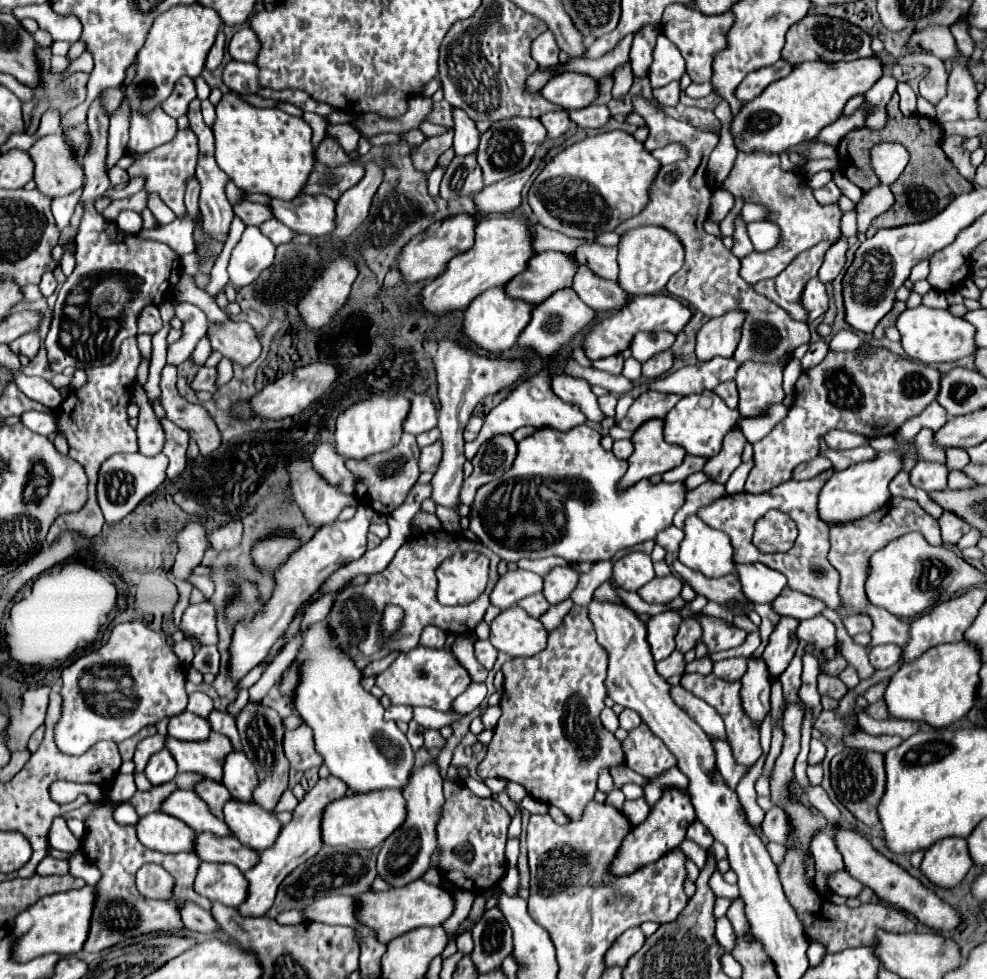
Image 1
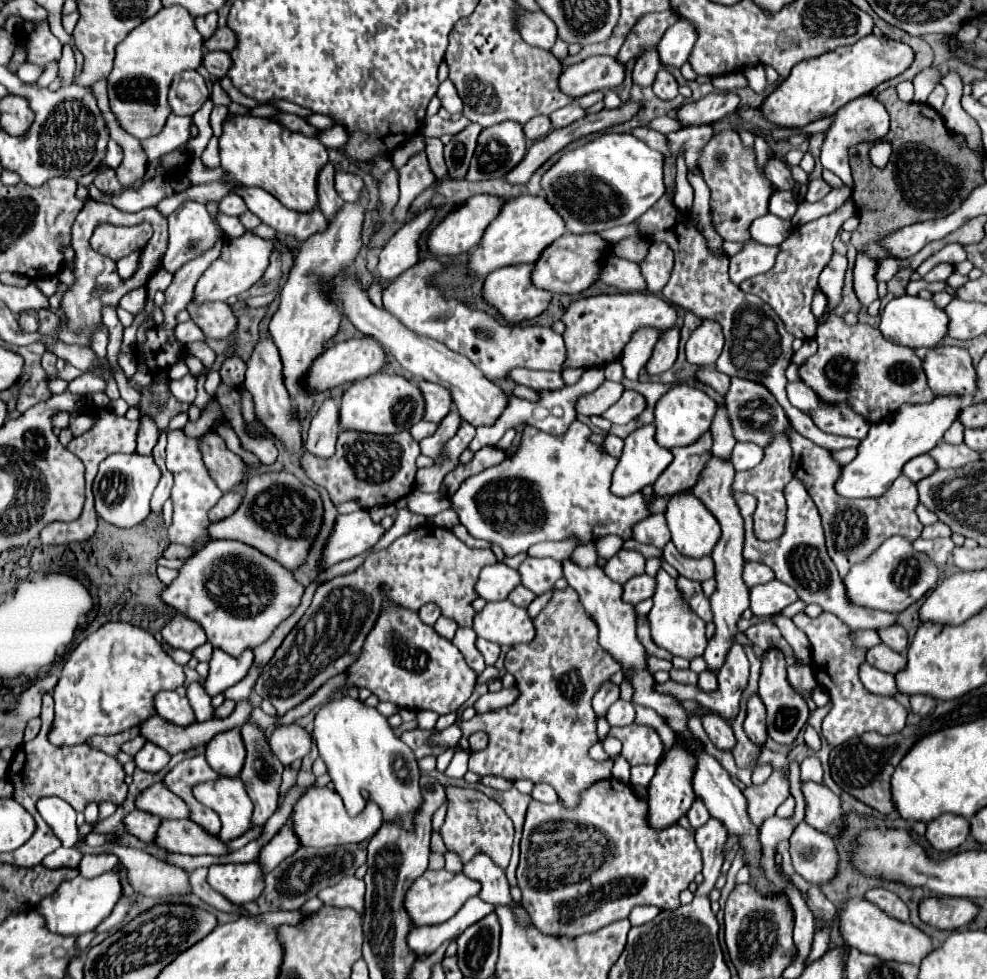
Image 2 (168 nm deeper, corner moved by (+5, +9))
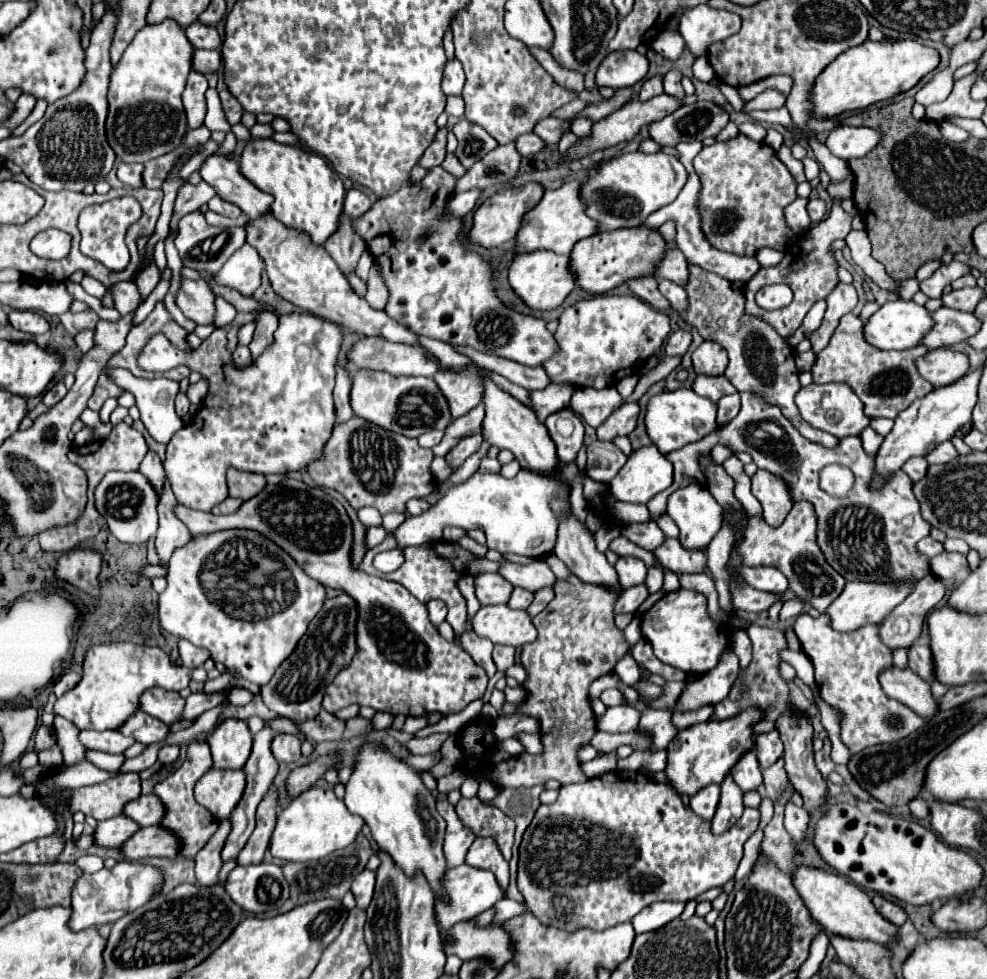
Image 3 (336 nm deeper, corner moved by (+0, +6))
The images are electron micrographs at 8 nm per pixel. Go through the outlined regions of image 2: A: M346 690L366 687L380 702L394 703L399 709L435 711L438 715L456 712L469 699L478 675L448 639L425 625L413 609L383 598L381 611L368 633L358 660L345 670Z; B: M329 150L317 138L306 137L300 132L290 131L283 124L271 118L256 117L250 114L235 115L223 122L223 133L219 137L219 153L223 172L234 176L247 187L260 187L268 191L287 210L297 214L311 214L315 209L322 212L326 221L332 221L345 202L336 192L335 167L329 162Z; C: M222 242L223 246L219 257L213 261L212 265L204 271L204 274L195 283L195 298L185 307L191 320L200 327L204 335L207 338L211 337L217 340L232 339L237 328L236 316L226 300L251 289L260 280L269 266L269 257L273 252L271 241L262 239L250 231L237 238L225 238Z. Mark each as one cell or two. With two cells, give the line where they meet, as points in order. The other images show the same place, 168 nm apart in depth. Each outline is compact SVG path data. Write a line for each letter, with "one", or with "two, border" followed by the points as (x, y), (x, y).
A: one
B: two, border (329, 162), (320, 170), (317, 179), (318, 208)
C: two, border (195, 298), (198, 303), (206, 300), (221, 300), (225, 302)

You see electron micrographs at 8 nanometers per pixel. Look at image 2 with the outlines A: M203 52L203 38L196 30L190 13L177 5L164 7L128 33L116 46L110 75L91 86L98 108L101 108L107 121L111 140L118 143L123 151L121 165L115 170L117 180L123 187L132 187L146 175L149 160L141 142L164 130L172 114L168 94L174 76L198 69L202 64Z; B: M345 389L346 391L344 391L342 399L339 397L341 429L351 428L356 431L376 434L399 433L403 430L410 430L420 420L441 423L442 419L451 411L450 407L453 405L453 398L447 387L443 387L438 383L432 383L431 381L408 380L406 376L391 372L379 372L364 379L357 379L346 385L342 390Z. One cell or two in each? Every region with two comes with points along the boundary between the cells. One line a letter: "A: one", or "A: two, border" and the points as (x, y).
A: two, border (107, 78), (106, 97), (110, 113), (123, 130), (141, 141)
B: two, border (416, 381), (416, 386), (421, 391), (424, 400), (423, 419)

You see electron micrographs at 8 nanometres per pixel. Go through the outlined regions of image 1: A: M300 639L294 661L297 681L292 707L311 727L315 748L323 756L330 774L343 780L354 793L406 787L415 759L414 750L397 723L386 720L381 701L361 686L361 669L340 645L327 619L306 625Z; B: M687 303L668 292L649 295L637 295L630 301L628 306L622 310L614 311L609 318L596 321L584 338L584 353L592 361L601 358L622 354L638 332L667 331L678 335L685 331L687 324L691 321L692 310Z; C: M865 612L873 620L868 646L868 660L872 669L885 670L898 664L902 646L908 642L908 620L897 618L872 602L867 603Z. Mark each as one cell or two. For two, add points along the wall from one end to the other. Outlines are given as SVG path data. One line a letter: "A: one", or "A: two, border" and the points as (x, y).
A: one
B: one
C: two, border (901, 647), (895, 643), (885, 643), (871, 646), (868, 649)

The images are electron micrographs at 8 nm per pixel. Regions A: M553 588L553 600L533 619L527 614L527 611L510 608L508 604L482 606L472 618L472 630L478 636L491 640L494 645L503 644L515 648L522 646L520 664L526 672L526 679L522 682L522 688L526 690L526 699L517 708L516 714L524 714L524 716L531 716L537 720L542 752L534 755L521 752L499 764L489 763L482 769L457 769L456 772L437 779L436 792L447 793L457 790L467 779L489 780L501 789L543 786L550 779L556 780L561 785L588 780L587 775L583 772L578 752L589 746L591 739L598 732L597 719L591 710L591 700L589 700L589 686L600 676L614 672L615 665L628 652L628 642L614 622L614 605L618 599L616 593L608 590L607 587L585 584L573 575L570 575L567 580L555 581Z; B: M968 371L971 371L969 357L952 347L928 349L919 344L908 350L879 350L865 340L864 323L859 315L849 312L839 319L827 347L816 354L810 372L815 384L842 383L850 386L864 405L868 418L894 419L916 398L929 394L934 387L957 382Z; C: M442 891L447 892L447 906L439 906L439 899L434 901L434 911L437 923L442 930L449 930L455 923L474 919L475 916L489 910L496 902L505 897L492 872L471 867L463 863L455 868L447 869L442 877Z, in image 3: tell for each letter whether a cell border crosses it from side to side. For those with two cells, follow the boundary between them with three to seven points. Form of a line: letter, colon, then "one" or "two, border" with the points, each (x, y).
A: two, border (532, 619), (531, 621), (537, 633), (536, 638), (522, 646)
B: two, border (928, 349), (914, 363), (918, 373), (933, 387)
C: one

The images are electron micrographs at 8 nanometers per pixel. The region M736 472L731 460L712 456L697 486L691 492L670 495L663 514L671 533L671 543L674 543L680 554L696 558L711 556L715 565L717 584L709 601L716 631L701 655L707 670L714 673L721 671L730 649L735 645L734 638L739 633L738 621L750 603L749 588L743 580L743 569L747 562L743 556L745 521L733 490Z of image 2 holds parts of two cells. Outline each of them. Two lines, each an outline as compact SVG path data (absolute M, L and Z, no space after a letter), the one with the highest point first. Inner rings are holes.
M712 456L705 470L701 473L701 478L697 486L691 493L698 496L706 508L718 520L721 527L721 535L715 542L711 553L711 559L715 565L716 590L709 597L711 610L713 613L713 622L716 628L714 636L708 641L704 653L704 661L707 670L717 673L726 661L730 649L733 647L734 638L738 631L738 621L742 614L749 607L749 588L743 580L743 569L747 561L744 560L743 547L745 542L745 521L735 500L733 483L737 471L732 466L731 460L725 461Z
M691 492L670 495L663 515L671 533L671 543L674 543L680 554L696 558L711 556L715 542L721 535L721 527L716 517L706 508L702 500L698 499L698 496Z

